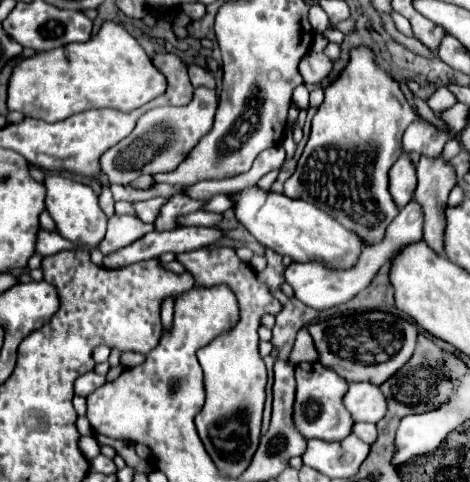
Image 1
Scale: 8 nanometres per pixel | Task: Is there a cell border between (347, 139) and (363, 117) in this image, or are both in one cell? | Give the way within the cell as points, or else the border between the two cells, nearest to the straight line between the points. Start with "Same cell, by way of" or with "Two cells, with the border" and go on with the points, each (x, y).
Same cell, by way of (359, 140)

